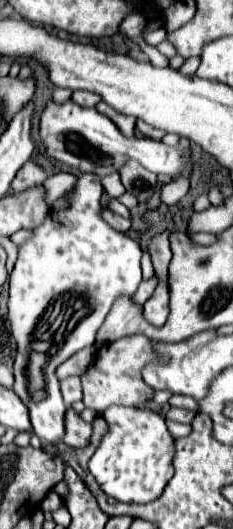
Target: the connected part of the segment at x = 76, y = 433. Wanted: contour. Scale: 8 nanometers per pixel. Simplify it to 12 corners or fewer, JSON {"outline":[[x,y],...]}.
{"outline":[[71,409],[67,411],[69,447],[89,445],[91,423],[85,423]]}

